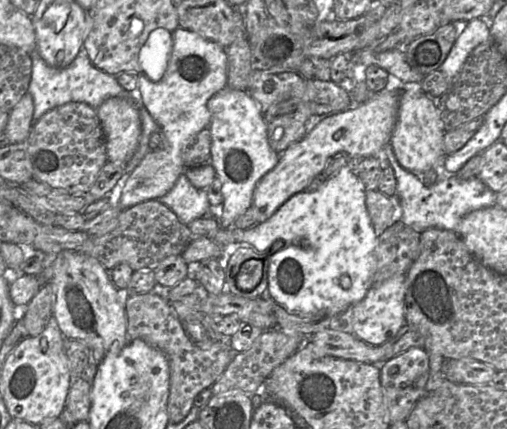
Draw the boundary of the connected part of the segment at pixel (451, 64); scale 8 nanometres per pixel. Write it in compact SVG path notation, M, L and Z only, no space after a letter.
M472 19L461 25L458 37L439 68L447 77L451 86L472 50L490 39L490 24L483 19Z

